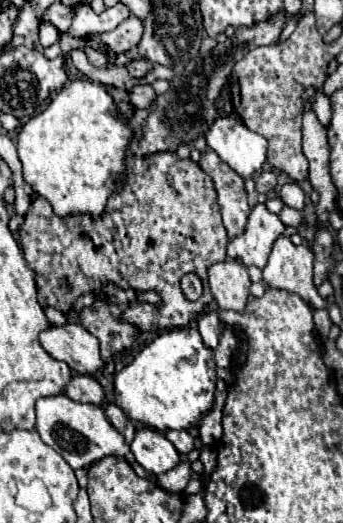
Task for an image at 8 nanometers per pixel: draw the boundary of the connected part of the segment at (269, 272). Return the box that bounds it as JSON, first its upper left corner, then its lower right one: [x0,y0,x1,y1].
[263,236,327,308]

